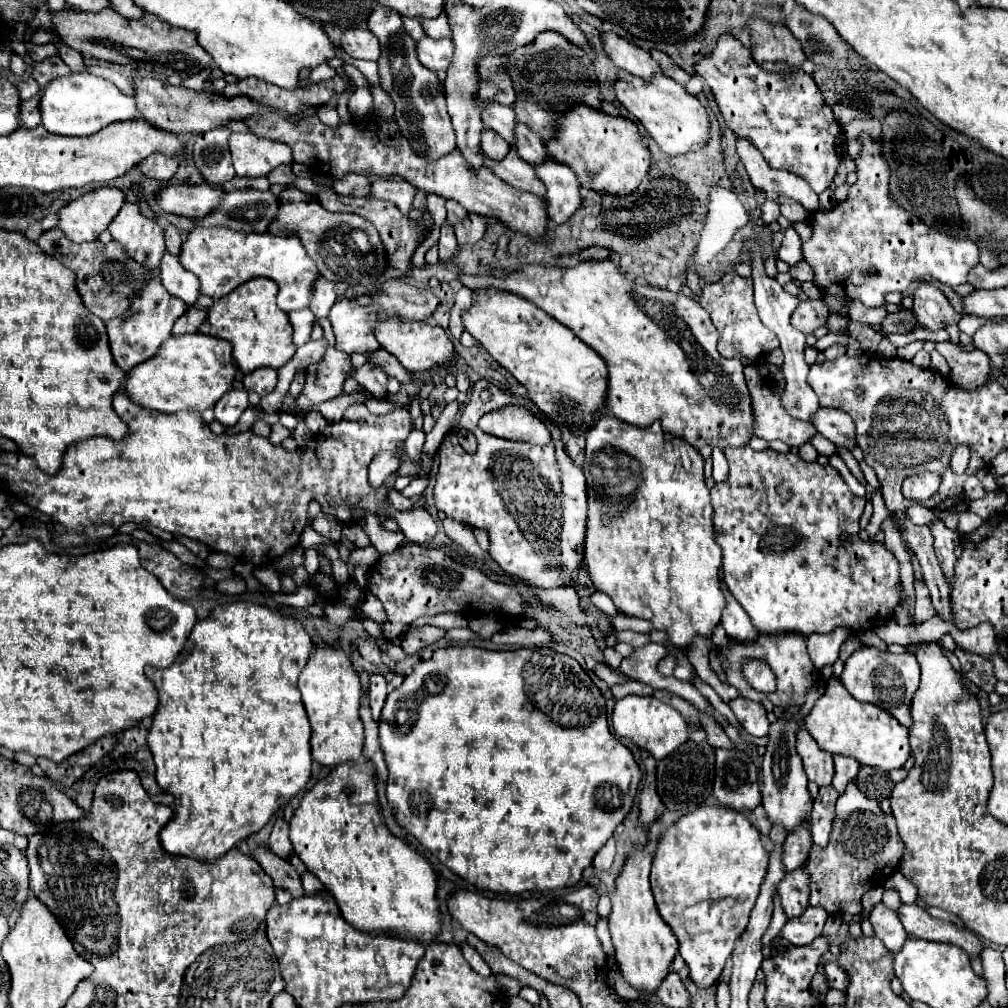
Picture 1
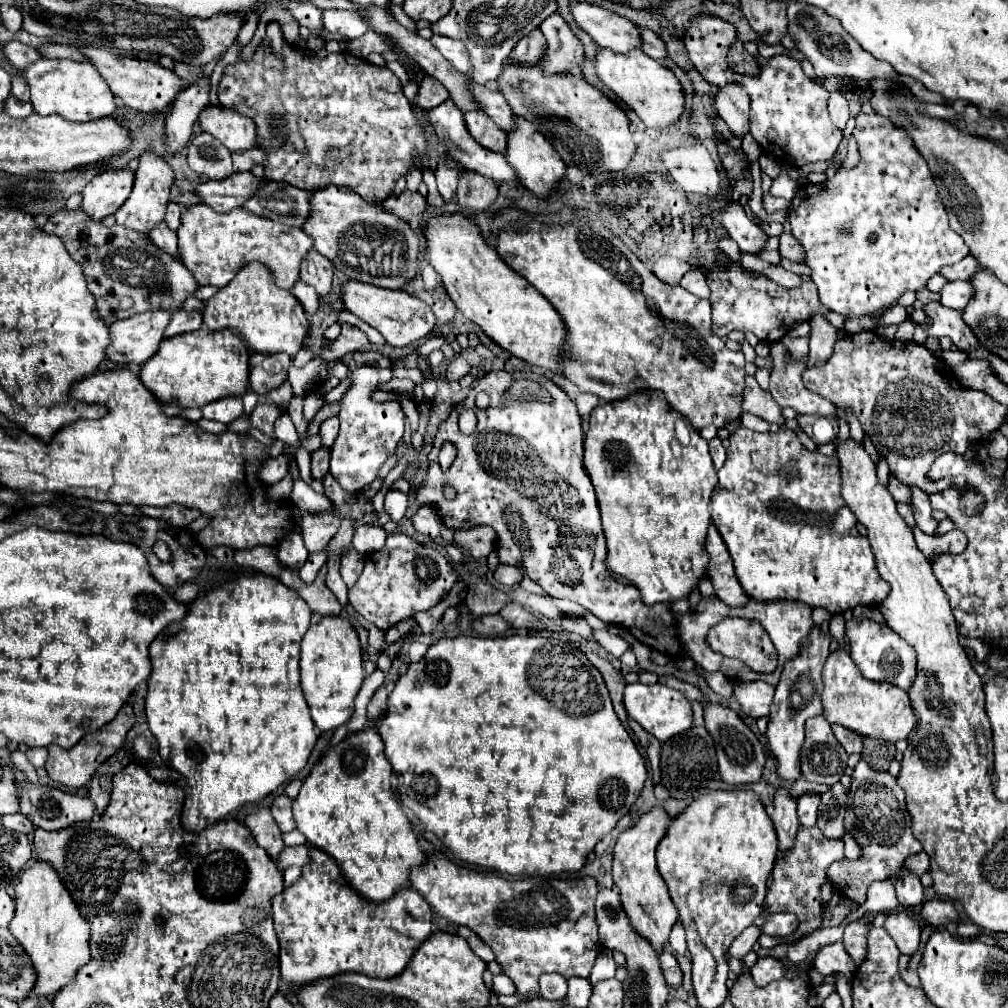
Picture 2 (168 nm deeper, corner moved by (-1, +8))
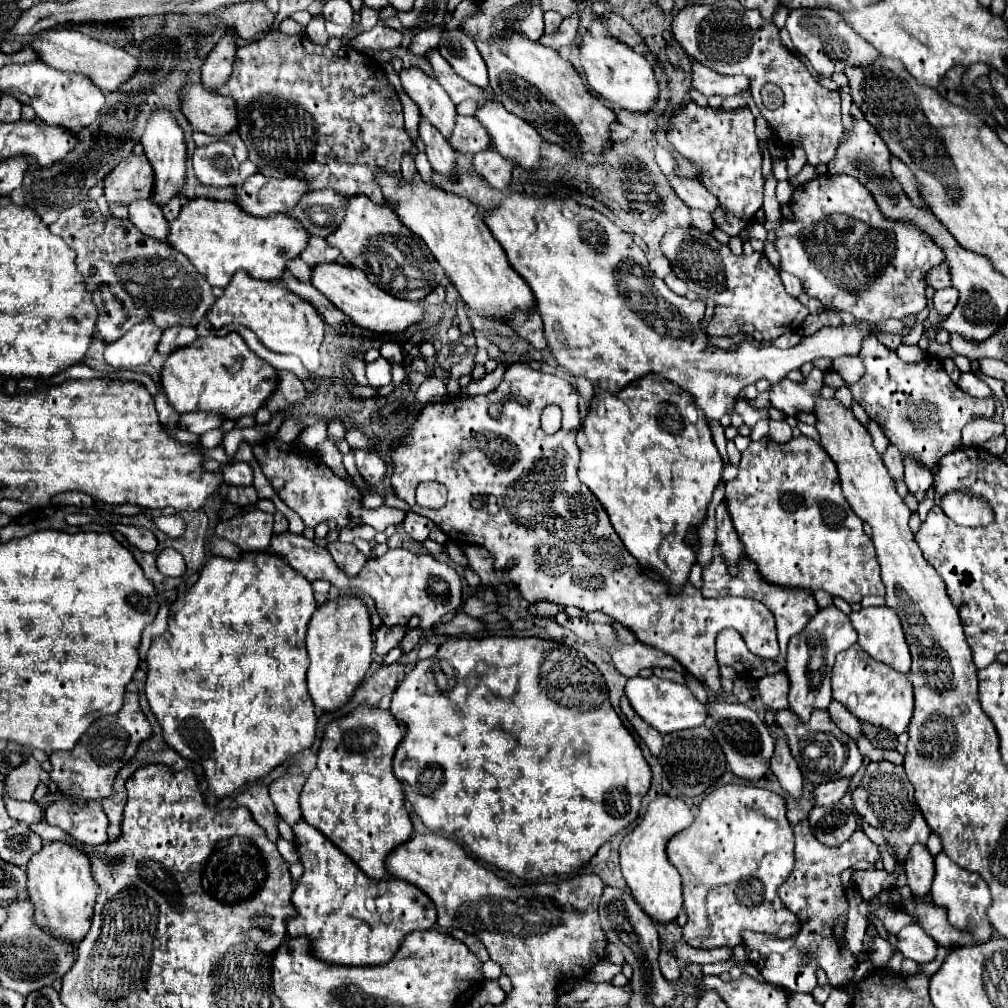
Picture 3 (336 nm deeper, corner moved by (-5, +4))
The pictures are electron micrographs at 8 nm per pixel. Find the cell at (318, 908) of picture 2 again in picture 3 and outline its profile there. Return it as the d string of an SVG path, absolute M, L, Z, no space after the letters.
M305 820L293 826L293 834L305 872L293 890L291 900L297 916L289 920L287 934L311 938L317 958L345 966L379 966L395 956L405 934L435 926L437 910L431 898L417 886L399 878L373 882L347 854Z

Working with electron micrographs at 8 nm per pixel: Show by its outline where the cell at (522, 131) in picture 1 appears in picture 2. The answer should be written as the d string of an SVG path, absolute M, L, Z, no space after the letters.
M473 84L473 90L481 100L481 104L485 106L485 114L505 132L513 130L513 110L505 102L505 96L501 92L491 92L481 84Z

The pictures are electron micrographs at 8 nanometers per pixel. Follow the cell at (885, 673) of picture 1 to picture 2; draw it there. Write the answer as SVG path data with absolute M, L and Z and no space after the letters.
M851 618L845 626L845 634L851 644L851 660L863 674L863 678L871 682L889 682L905 692L909 692L909 686L913 686L913 678L917 676L915 672L915 654L913 648L903 642L889 626L879 626L873 620L867 618Z

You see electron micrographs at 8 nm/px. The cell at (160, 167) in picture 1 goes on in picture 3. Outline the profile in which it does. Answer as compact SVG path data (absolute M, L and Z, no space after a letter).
M223 34L223 38L209 52L201 68L201 82L209 86L213 92L217 92L217 86L221 86L225 78L229 78L235 62L235 50L237 50L237 38L233 38L233 34Z

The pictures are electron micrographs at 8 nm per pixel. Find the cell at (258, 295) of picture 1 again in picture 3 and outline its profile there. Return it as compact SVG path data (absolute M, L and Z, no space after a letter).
M239 270L225 288L225 294L217 298L211 310L207 312L207 320L215 330L227 324L243 324L245 328L255 332L259 342L271 352L299 356L309 372L317 372L321 366L319 346L323 340L325 322L307 300L299 298L281 284L255 280L245 270Z

